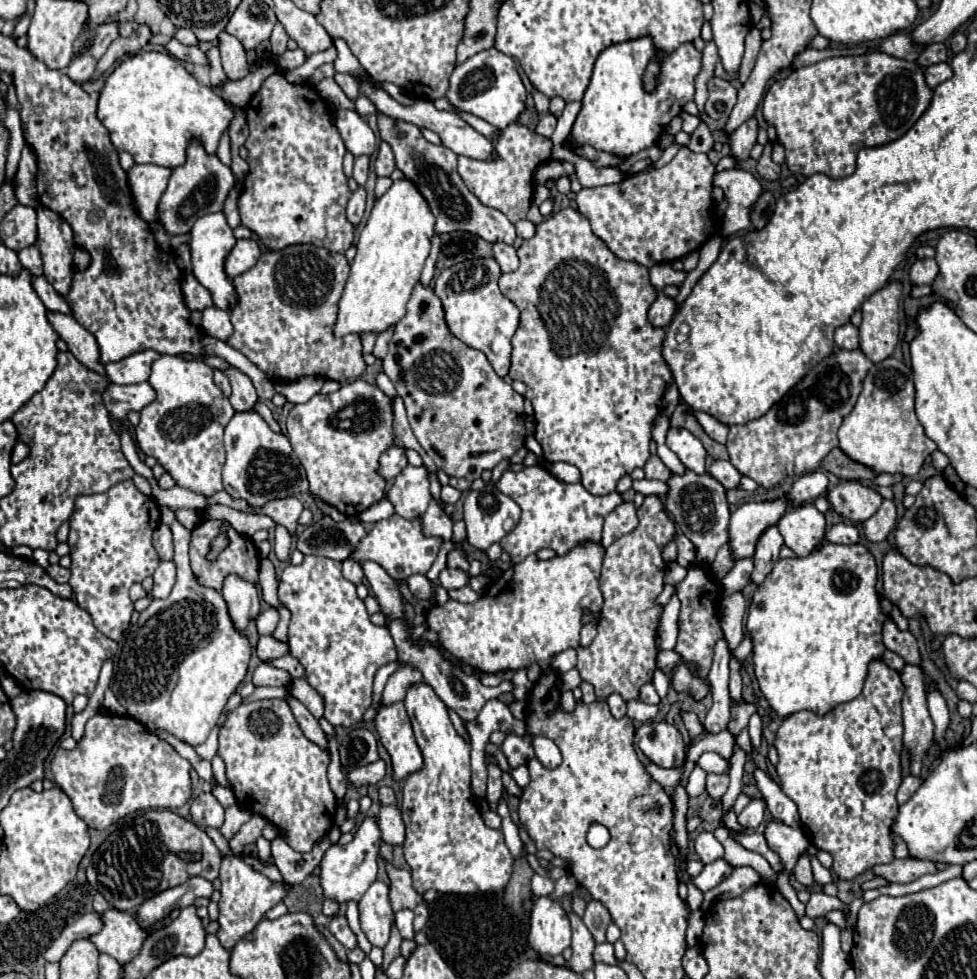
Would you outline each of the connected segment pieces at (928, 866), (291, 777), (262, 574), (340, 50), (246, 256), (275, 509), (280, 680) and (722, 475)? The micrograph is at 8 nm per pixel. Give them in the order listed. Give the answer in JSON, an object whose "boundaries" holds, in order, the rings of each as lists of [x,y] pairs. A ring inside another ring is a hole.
{"boundaries":[[[[915,857],[893,859],[887,865],[875,865],[873,867],[873,873],[877,877],[887,879],[889,883],[911,883],[917,877],[921,877],[925,873],[935,873],[935,871],[937,869],[935,869],[935,865],[931,861],[927,861],[927,859],[915,859]]],[[[269,699],[269,701],[253,701],[241,703],[227,719],[223,729],[219,731],[219,751],[217,755],[225,761],[227,777],[231,781],[231,789],[235,791],[237,805],[251,813],[263,815],[279,829],[285,829],[285,841],[295,851],[309,851],[317,839],[321,839],[329,827],[333,825],[335,817],[335,795],[329,789],[327,781],[327,767],[329,767],[329,753],[323,753],[315,743],[303,737],[295,715],[287,701],[283,699]]],[[[263,559],[259,563],[259,587],[261,587],[261,595],[263,599],[271,605],[277,607],[277,581],[275,581],[275,569],[273,563],[269,559]]],[[[335,41],[335,47],[337,47],[337,59],[333,63],[335,71],[339,73],[365,73],[359,65],[359,61],[353,57],[353,53],[347,49],[347,43],[345,41]]],[[[239,239],[237,245],[233,247],[233,251],[227,257],[227,265],[225,265],[227,277],[233,279],[233,277],[245,273],[247,269],[251,269],[257,263],[259,255],[261,255],[261,249],[259,249],[257,241],[253,241],[253,239]]],[[[285,497],[283,501],[271,501],[271,505],[265,505],[259,511],[269,515],[275,523],[283,525],[291,535],[295,535],[297,533],[299,515],[303,511],[303,505],[295,497]],[[277,519],[281,519],[281,521],[277,521]]],[[[261,663],[255,671],[253,671],[253,683],[255,687],[263,687],[263,685],[271,685],[271,687],[289,687],[291,683],[291,675],[285,669],[277,669],[269,663]]],[[[713,461],[709,467],[709,473],[725,487],[725,489],[735,489],[739,485],[741,473],[729,463],[729,461]]]]}

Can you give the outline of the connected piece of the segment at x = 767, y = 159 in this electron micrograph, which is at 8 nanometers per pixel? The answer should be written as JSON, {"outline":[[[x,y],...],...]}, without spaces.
{"outline":[[[767,143],[765,151],[763,151],[763,157],[757,163],[757,173],[763,179],[779,179],[779,171],[781,171],[781,167],[771,161],[771,143]]]}

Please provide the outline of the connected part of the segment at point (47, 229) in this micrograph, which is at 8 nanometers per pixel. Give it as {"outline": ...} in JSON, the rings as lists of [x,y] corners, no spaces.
{"outline":[[[37,205],[37,247],[41,251],[43,267],[45,267],[45,279],[57,289],[57,293],[67,295],[67,289],[71,285],[71,273],[73,273],[73,229],[69,223],[55,211]]]}

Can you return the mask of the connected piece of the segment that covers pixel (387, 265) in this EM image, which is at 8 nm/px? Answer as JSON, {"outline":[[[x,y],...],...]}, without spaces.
{"outline":[[[397,179],[391,189],[375,201],[369,221],[359,235],[357,255],[351,261],[351,273],[339,301],[339,317],[335,323],[337,337],[347,333],[363,335],[367,331],[381,333],[403,317],[405,305],[429,255],[433,235],[435,217],[425,197],[411,179]]]}

